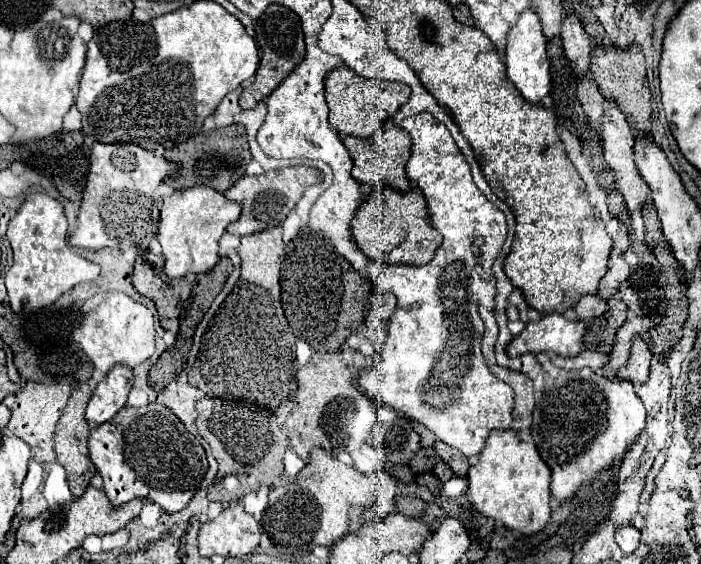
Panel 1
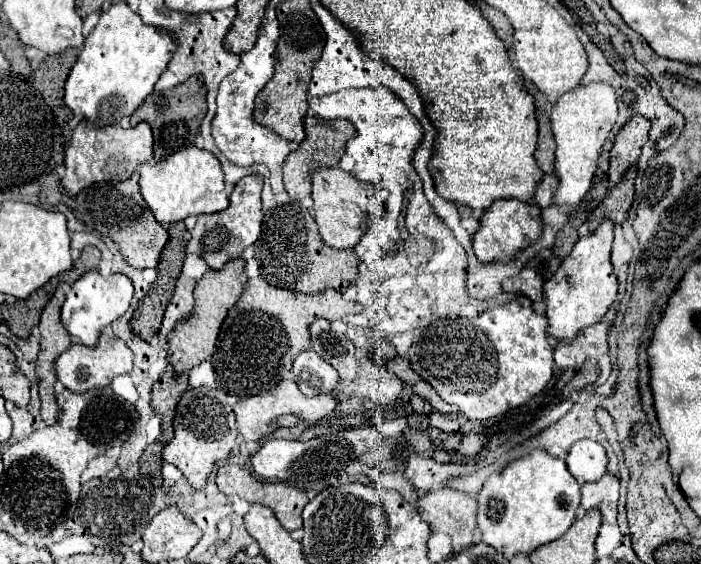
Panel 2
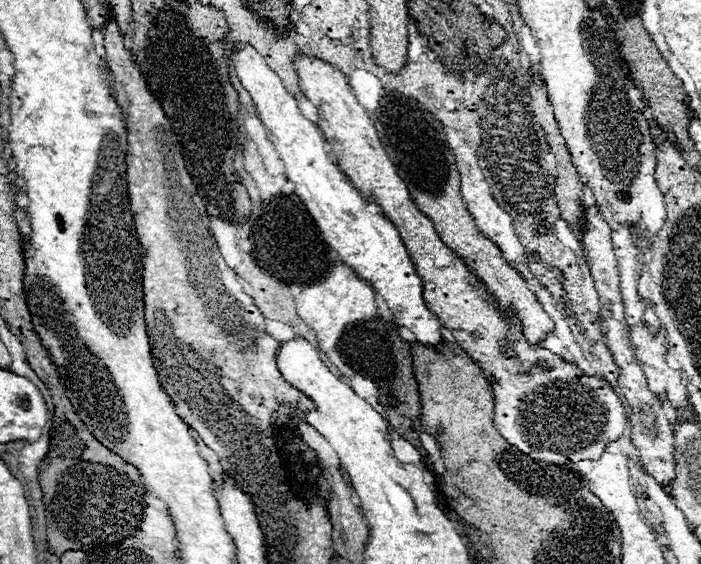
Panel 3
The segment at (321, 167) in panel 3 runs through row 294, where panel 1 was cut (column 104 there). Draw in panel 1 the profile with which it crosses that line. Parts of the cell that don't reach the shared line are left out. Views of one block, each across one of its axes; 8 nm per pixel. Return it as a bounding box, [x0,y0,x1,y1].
[84,366,134,426]

